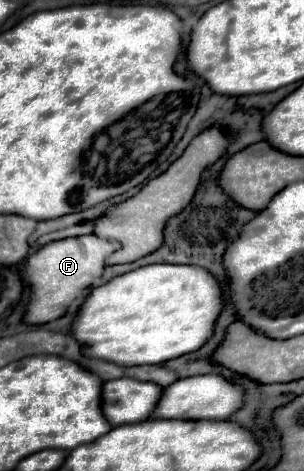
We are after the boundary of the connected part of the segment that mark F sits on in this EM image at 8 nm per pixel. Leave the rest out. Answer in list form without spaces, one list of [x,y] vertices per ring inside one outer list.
[[[96,234],[64,238],[58,242],[50,242],[40,252],[28,258],[28,264],[22,268],[22,276],[32,286],[32,300],[28,304],[26,322],[28,324],[46,324],[60,316],[64,316],[72,306],[78,308],[84,298],[84,290],[88,290],[96,278],[104,274],[108,268],[108,256],[114,254],[120,244],[100,238]]]

